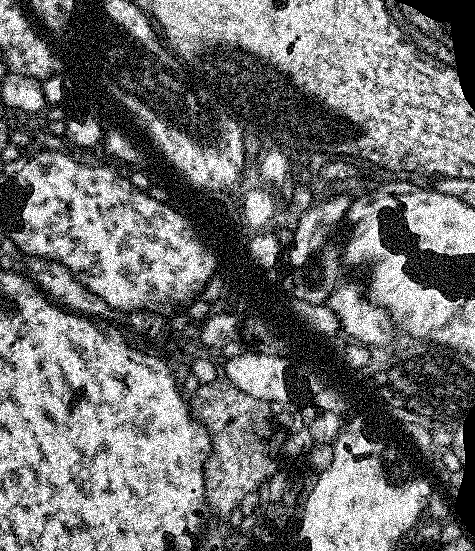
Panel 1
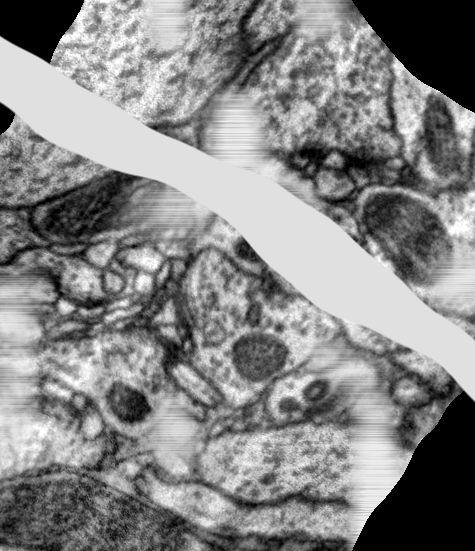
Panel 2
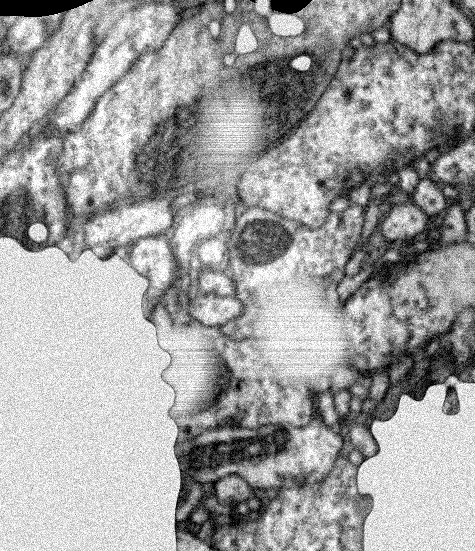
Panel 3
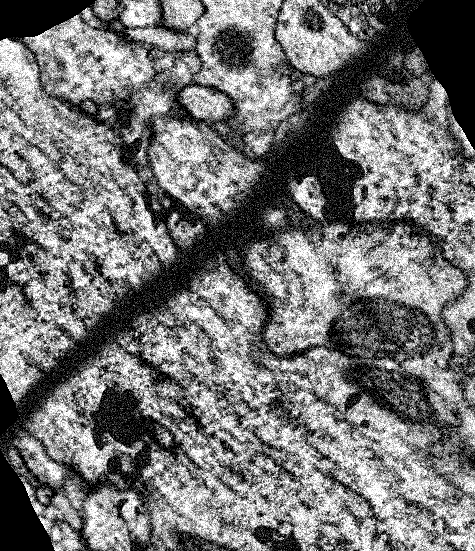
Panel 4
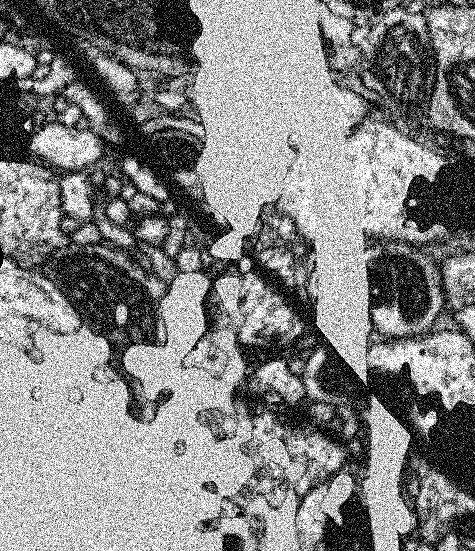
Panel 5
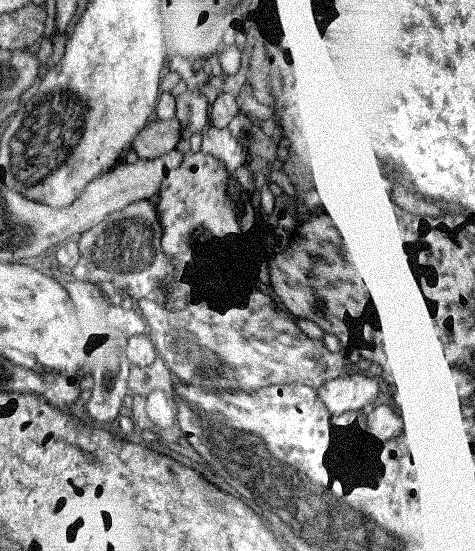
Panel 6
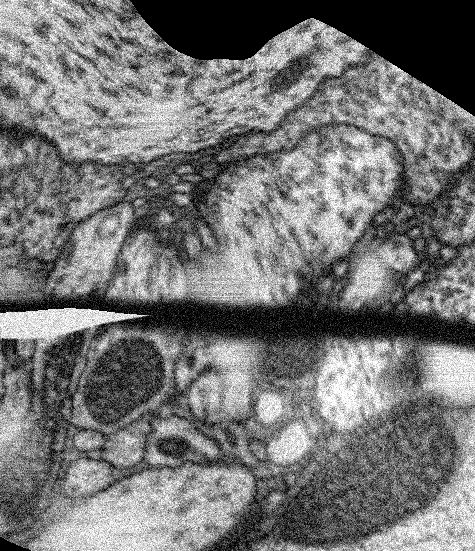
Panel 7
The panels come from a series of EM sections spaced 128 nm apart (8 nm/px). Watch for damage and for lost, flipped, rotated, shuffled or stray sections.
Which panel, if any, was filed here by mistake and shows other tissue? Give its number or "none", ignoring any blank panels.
4

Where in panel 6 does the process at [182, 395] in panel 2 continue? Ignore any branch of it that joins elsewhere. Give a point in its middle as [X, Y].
[139, 351]

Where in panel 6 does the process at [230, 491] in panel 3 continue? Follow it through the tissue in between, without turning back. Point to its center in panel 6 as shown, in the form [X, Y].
[157, 139]

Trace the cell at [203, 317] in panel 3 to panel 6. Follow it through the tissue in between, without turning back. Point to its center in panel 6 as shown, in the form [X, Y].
[130, 322]

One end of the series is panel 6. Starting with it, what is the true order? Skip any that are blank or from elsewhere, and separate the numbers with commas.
6, 1, 7, 3, 2, 5

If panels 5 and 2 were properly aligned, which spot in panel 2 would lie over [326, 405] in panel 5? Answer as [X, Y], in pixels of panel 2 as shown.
[379, 179]

